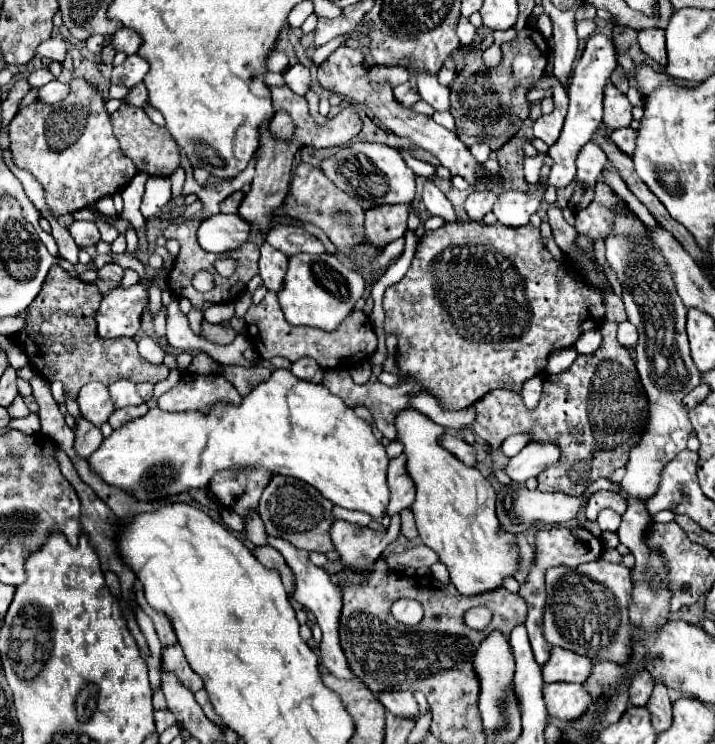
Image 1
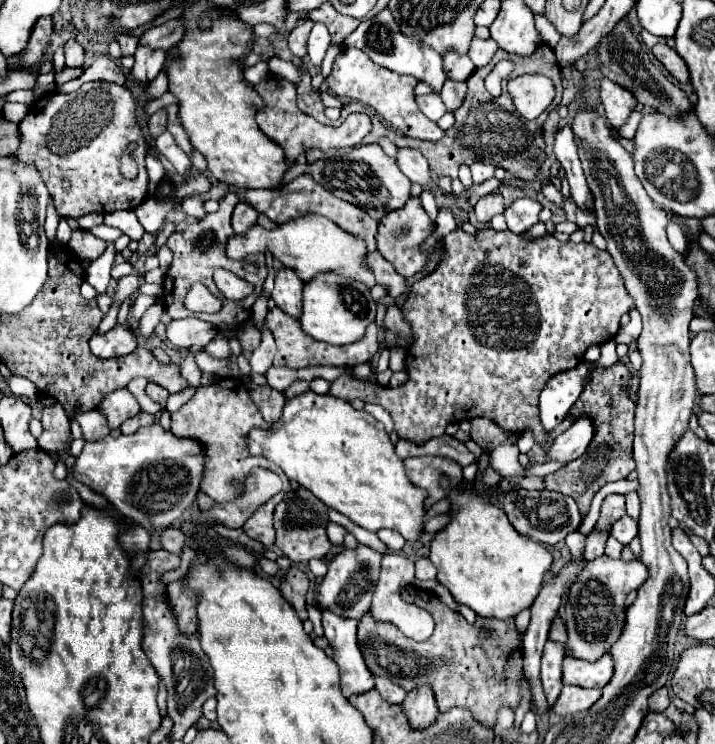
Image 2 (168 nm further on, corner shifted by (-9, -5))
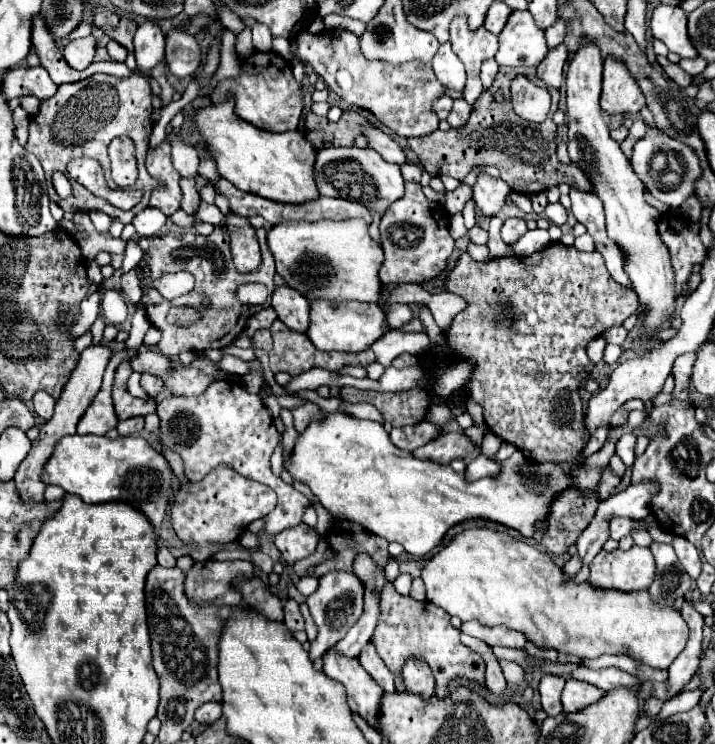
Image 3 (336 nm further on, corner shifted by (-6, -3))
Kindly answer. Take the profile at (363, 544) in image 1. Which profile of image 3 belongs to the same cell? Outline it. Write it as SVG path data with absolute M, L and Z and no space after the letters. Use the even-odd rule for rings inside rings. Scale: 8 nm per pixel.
M328 572L326 576L320 578L318 590L306 600L308 610L318 626L318 636L314 642L310 642L310 650L308 650L310 660L322 658L340 638L346 636L350 626L354 626L354 622L360 618L360 614L364 610L362 594L364 594L362 582L350 572Z

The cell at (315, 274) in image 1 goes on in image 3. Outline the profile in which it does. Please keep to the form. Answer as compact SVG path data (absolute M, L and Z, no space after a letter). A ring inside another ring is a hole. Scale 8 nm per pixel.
M314 300L310 310L310 328L308 338L322 352L362 352L372 348L372 344L384 336L386 316L378 304L360 304L348 302L338 308L330 306L328 300Z

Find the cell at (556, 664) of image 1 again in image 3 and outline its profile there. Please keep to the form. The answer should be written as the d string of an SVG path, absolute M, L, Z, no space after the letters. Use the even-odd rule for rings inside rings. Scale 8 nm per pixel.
M578 666L574 672L572 672L572 678L576 680L582 680L582 682L588 682L604 692L608 690L614 690L618 686L626 686L626 688L632 688L632 690L640 690L642 684L636 682L634 676L618 670L618 668L604 668L604 670L588 670L584 666Z

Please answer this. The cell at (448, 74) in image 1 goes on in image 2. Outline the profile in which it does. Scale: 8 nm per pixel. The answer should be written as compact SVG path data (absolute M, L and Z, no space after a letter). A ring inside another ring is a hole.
M445 80L445 86L441 90L441 98L443 98L449 112L455 112L461 106L461 102L465 98L465 92L467 92L467 82Z

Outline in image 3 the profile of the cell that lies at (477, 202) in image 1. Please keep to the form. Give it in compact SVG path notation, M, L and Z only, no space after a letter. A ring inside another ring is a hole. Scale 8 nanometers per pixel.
M478 176L476 184L472 186L474 192L474 202L486 216L496 216L502 206L506 196L510 194L510 186L502 178L492 178L492 176Z

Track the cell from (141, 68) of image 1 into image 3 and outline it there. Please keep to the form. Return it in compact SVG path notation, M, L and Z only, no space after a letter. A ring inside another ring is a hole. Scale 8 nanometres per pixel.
M142 22L134 36L134 54L140 72L150 72L164 58L164 32L156 22Z

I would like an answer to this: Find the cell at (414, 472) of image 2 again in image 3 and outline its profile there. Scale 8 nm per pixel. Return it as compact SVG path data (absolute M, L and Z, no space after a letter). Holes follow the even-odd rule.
M442 432L434 442L414 450L416 458L432 458L440 464L450 464L454 458L474 456L478 446L464 432Z

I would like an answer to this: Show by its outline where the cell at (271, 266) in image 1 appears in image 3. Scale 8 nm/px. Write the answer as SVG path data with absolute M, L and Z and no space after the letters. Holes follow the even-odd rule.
M288 286L276 288L272 294L272 308L278 314L278 320L290 330L306 332L306 326L310 324L310 302L300 292L290 290Z

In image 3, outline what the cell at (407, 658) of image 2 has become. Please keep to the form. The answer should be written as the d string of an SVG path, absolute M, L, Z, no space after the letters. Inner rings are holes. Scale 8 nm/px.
M387 583L382 591L380 609L384 609L382 618L374 630L372 642L378 656L384 660L386 668L394 674L396 692L404 690L402 684L402 664L408 656L426 658L428 666L436 678L436 694L444 698L448 694L448 684L458 676L466 676L478 684L484 684L484 660L480 654L470 650L460 642L460 630L450 624L450 614L430 602L418 602L409 596L396 592L393 583Z

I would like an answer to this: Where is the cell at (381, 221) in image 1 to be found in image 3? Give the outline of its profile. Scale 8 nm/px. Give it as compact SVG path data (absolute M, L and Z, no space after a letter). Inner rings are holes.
M406 182L406 194L396 200L380 220L380 246L386 262L382 264L380 278L384 284L430 282L446 270L448 258L454 250L454 238L448 232L450 216L440 202L432 202L424 196L422 186Z

